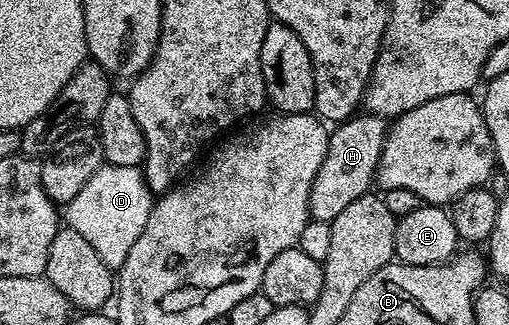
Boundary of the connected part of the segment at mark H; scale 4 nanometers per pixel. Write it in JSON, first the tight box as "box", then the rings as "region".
{"box":[310,113,387,222],"region":[[[359,113],[340,122],[329,134],[325,159],[317,171],[310,188],[310,218],[330,222],[353,203],[370,192],[374,184],[380,157],[383,154],[387,123],[384,118],[368,113]]]}

